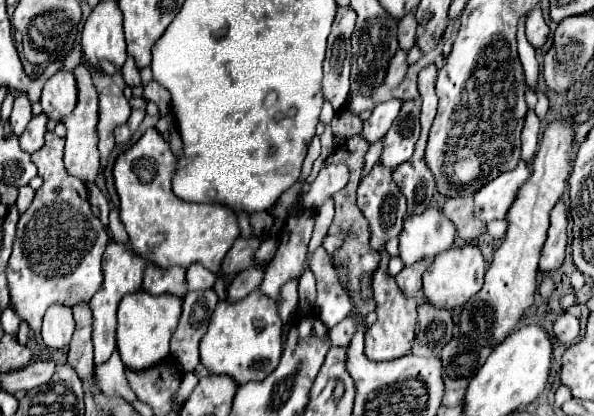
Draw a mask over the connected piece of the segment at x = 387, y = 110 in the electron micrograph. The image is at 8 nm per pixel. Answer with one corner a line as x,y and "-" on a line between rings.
391,99
391,101
385,101
385,103
379,103
375,109
373,109
373,115
363,121
363,139
373,145
375,141
381,141
389,127
393,125
395,117
399,115
399,109
401,109
401,101
399,99

